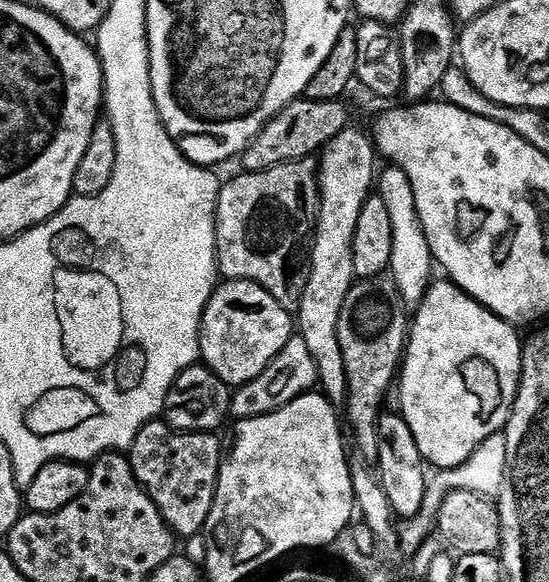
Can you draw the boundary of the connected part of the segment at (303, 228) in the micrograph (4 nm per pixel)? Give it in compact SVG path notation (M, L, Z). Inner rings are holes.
M310 161L286 162L260 172L247 171L239 174L235 179L228 180L227 183L225 180L218 188L218 208L214 214L214 250L218 252L219 272L221 272L227 280L247 279L248 281L252 281L256 285L260 285L268 293L272 293L272 297L276 297L276 301L280 301L283 307L287 309L293 308L296 299L295 296L290 296L290 279L286 276L286 266L289 265L290 258L293 257L294 250L298 247L298 242L300 242L305 235L307 238L312 231L312 212L315 210L318 200L318 181L316 178L315 164Z

